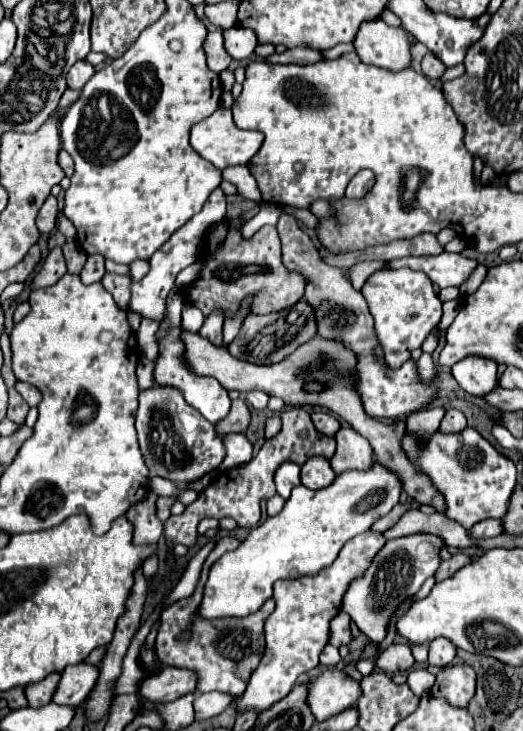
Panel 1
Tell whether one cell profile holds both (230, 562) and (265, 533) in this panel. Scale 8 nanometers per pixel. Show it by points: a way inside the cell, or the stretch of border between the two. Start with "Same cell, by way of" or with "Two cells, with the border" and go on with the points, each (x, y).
Same cell, by way of (246, 553)

